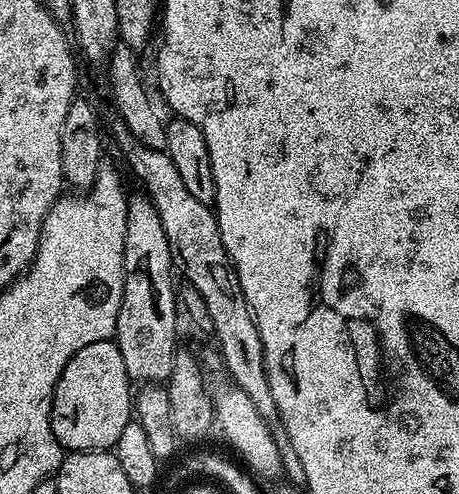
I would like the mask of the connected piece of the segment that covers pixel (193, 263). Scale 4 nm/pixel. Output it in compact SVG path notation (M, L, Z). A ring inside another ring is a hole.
M119 118L113 119L112 136L125 162L132 167L133 174L144 183L143 191L154 202L158 218L162 218L162 230L166 230L166 238L170 242L173 265L179 275L180 272L184 275L186 283L202 294L206 302L206 311L210 313L212 323L211 335L216 336L215 347L226 372L228 368L232 375L229 376L231 383L237 384L246 393L246 398L254 402L254 410L262 414L269 426L279 425L278 406L274 402L274 394L270 394L270 382L266 378L262 338L258 334L256 319L252 317L252 311L242 294L236 267L228 257L226 246L222 246L215 211L186 191L186 185L182 183L174 162L170 162L168 153L158 152L138 142L126 122Z

